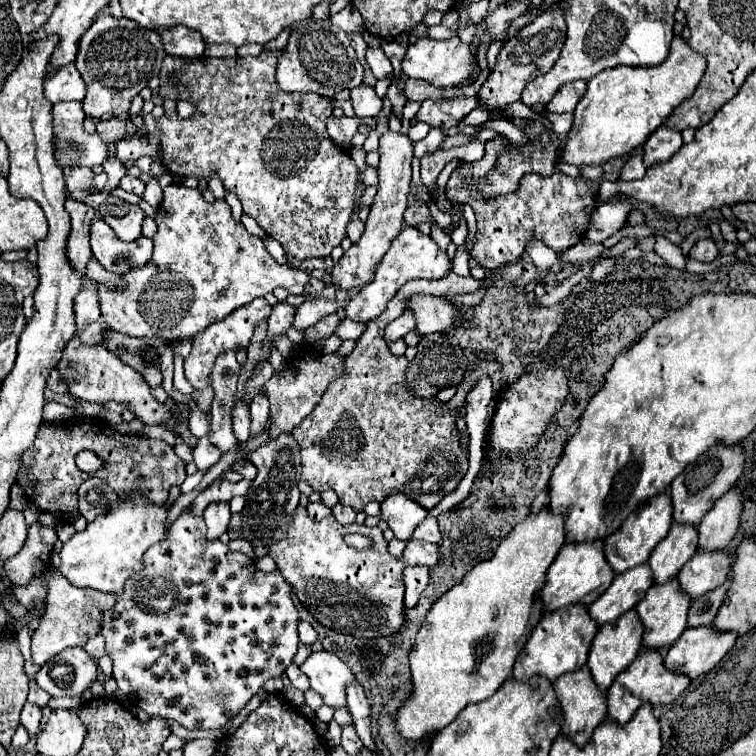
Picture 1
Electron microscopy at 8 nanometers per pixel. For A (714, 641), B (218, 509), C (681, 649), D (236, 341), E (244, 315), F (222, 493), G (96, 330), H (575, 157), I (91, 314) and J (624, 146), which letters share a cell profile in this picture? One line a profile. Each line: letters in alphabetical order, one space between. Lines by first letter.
A C
B
D E
F
G
H J
I

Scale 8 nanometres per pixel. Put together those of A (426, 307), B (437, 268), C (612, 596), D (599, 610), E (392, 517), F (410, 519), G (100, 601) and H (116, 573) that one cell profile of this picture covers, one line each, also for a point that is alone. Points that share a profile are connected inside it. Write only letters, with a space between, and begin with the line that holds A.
A
B
C D
E F
G
H

